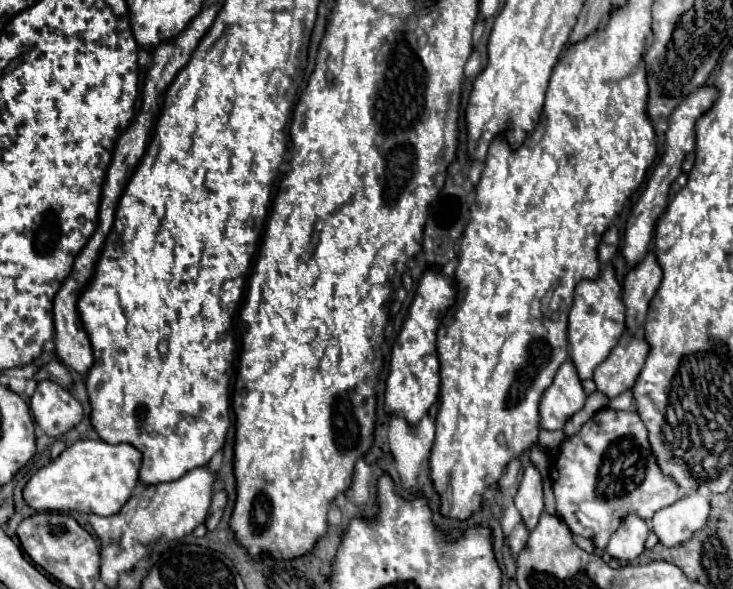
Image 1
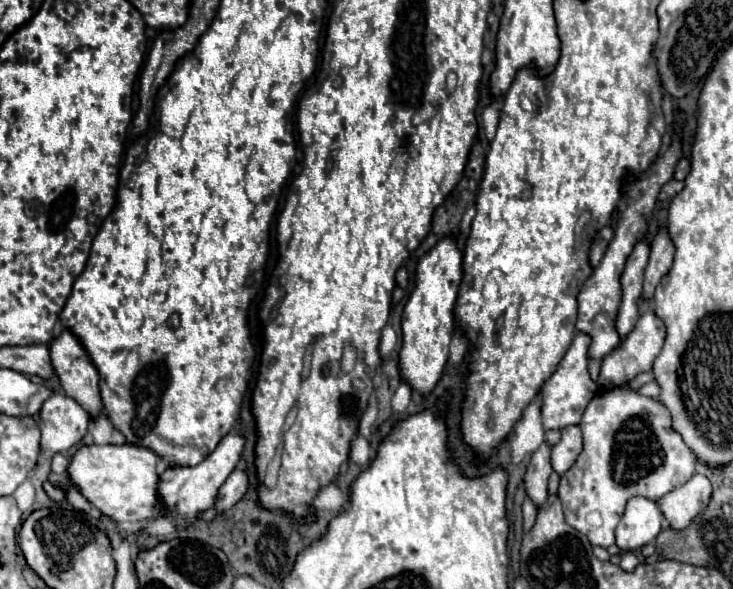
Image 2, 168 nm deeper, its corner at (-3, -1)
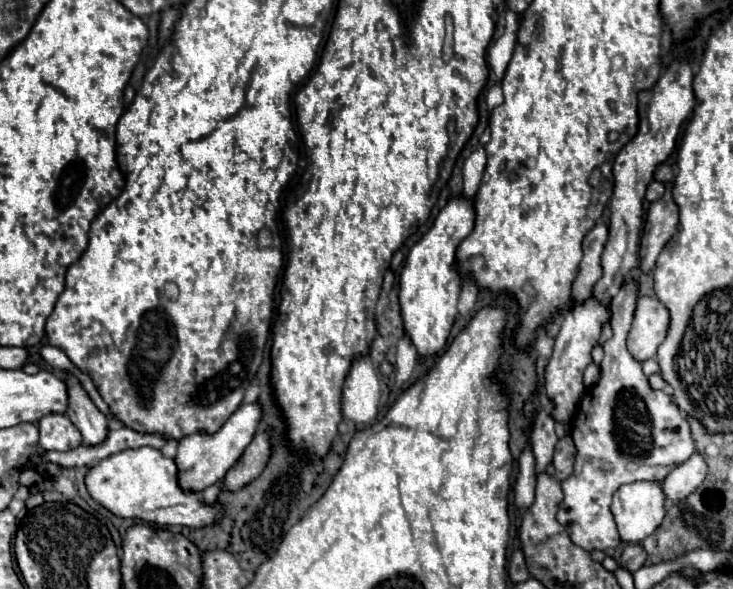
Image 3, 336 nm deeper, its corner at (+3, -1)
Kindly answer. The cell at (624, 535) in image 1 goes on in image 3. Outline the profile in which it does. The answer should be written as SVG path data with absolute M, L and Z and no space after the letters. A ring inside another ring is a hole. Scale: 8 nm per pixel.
M632 482L620 486L610 506L620 538L626 544L636 544L650 536L666 514L664 492L658 482Z

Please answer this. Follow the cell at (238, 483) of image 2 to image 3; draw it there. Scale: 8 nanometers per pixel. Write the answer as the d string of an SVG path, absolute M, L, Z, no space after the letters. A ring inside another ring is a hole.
M258 432L252 440L252 444L246 448L242 458L228 470L224 476L226 484L224 490L238 490L246 486L246 482L254 480L266 466L272 454L272 442L270 442L270 432Z

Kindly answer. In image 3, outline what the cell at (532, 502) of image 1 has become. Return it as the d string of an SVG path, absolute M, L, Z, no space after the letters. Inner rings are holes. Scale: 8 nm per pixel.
M542 394L540 400L542 400L542 408L536 416L534 430L532 430L532 450L536 456L536 472L542 472L552 462L554 446L558 442L558 436L554 432L556 420L552 418L554 402L546 394Z

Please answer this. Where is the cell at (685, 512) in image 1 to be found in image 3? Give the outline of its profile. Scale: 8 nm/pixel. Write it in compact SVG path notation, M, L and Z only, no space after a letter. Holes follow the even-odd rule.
M694 452L686 462L678 464L662 482L662 490L666 494L666 498L678 502L682 498L686 498L688 494L692 494L706 476L706 462L702 458L702 454Z

